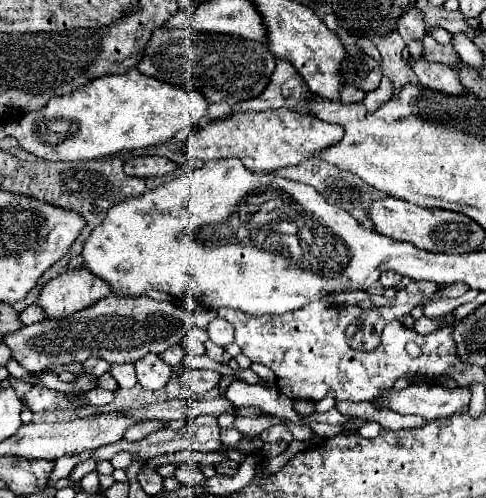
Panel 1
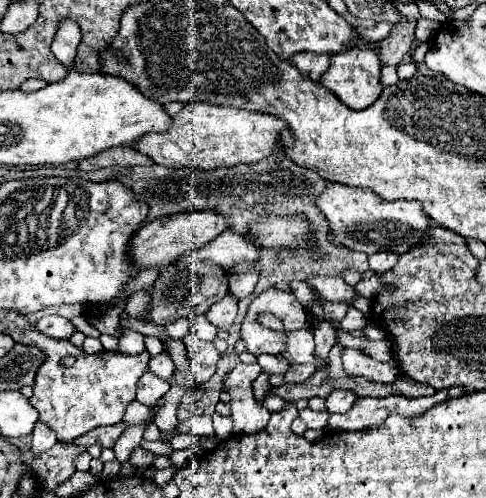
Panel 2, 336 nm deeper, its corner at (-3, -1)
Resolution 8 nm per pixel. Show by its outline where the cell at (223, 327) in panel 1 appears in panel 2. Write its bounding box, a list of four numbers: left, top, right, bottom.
[206,295,236,331]

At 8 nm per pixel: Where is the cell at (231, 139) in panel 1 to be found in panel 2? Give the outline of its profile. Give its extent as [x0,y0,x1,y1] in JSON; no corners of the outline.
[136,103,288,169]

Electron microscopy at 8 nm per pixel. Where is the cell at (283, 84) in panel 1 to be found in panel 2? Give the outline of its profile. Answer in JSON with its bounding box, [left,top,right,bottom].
[290,53,330,81]

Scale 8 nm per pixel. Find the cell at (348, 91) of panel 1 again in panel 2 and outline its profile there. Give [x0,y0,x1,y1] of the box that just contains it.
[380,65,398,87]

